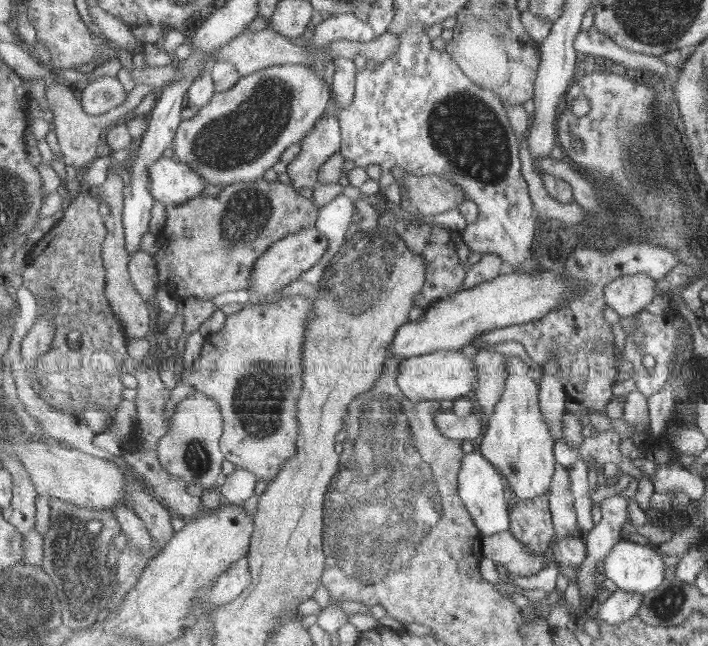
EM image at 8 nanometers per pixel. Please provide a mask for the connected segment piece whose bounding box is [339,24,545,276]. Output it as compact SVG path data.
M411 24L405 33L399 35L400 46L397 53L388 60L376 64L373 69L366 67L357 69L357 84L355 100L351 106L344 108L340 113L340 126L342 129L342 149L341 154L354 162L356 166L365 167L369 164L378 164L380 166L380 174L378 183L378 190L382 193L387 200L394 204L400 204L400 188L397 181L393 178L390 170L391 168L403 168L407 173L411 173L417 176L425 175L438 175L441 178L447 178L449 182L455 182L457 186L463 188L463 192L467 194L467 197L473 202L476 202L479 206L479 219L475 223L468 223L461 236L463 241L468 246L470 251L479 252L483 255L486 253L495 253L501 255L501 258L507 263L507 269L515 272L526 271L527 274L537 276L543 271L540 266L536 267L533 262L536 255L531 254L531 246L533 246L533 236L535 236L535 226L537 226L537 219L535 212L533 212L533 200L531 200L531 194L529 194L529 186L527 186L527 180L523 178L521 174L521 160L519 160L519 140L517 140L517 134L513 130L513 124L507 116L507 110L501 95L493 90L487 90L481 88L455 64L455 60L451 58L451 54L447 50L435 50L433 48L433 40L427 36L427 27L423 24Z

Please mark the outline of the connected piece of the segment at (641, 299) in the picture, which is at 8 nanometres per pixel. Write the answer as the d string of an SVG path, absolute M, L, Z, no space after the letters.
M624 274L604 286L606 304L621 316L641 312L651 302L654 291L655 281L647 274Z

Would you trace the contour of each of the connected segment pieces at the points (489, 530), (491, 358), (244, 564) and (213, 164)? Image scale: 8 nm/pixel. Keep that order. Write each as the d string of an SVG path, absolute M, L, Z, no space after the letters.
M482 453L466 454L465 460L462 462L459 490L464 506L471 513L473 521L476 522L483 537L510 530L510 501L506 479L499 474L499 470L491 461L484 458Z
M483 349L476 354L474 359L477 363L477 371L479 371L476 400L483 416L491 418L497 408L497 403L506 391L507 378L509 378L509 371L507 371L509 357Z
M243 558L237 564L224 572L213 582L213 590L205 594L205 600L211 600L213 605L227 605L240 596L240 594L252 583L251 566L249 560Z
M277 65L241 76L231 90L216 92L207 106L197 110L193 118L182 122L173 140L173 154L197 169L205 177L207 186L221 184L225 187L240 182L257 181L280 161L281 154L291 144L302 142L323 112L327 111L331 96L331 85L325 82L321 73L307 66Z

